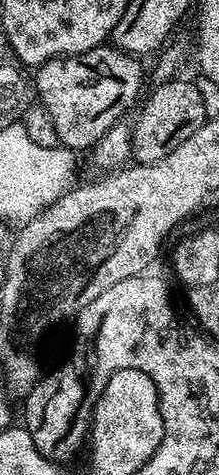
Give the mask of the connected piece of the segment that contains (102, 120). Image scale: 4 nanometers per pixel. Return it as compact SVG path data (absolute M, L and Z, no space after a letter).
M106 43L97 45L86 53L52 57L36 70L40 104L44 105L51 119L55 119L57 139L64 148L74 151L85 148L88 150L100 141L111 126L124 118L121 116L133 104L138 104L142 93L141 65L137 61L140 60L134 54L125 53Z

